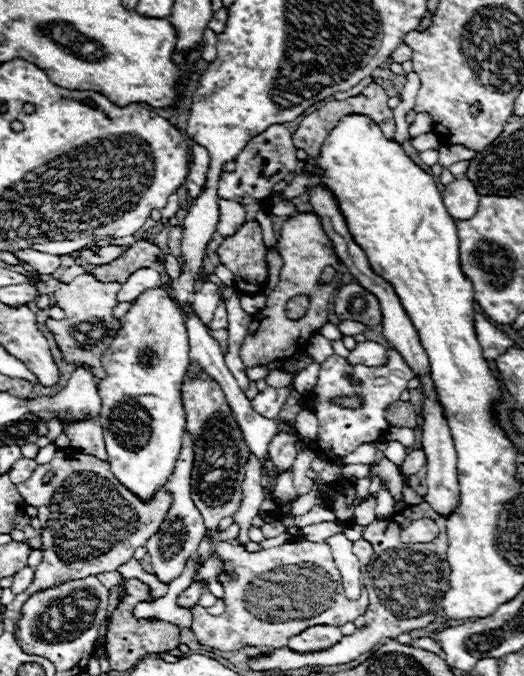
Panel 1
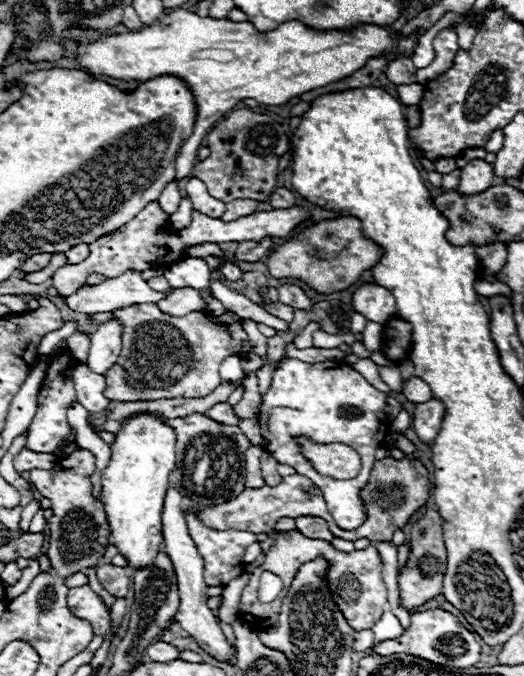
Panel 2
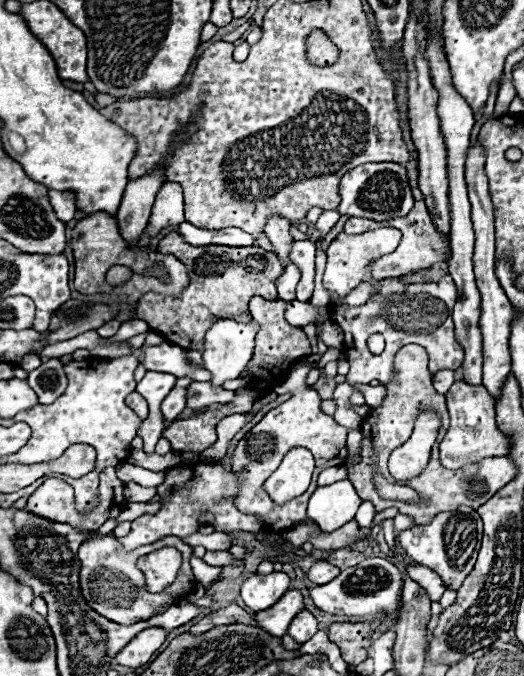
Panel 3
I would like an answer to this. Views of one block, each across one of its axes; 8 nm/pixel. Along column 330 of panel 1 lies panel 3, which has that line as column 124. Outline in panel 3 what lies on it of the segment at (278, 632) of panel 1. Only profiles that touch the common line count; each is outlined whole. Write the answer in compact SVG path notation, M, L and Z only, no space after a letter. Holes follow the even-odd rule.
M168 536L162 538L160 542L148 544L148 546L140 546L132 552L118 552L118 544L114 538L96 538L90 540L86 544L80 546L78 556L80 556L80 590L84 600L88 602L88 606L92 610L96 610L98 614L102 614L104 618L116 622L116 624L132 624L132 622L142 622L152 618L152 614L162 606L172 602L182 590L192 590L196 586L196 578L192 574L190 568L190 554L192 548L188 544L184 544L180 538L176 536ZM164 546L172 546L176 550L180 550L182 554L182 566L180 572L176 576L176 580L172 582L172 592L156 592L150 594L144 590L144 576L140 574L140 570L136 568L136 560L152 550L160 550Z

